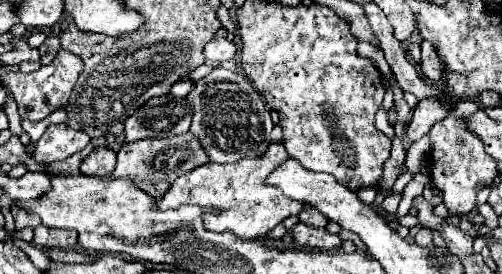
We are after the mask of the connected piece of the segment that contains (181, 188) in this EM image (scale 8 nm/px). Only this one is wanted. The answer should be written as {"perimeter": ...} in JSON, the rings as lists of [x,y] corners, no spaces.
{"perimeter":[[[271,144],[269,150],[261,156],[261,158],[253,158],[253,160],[241,160],[237,164],[201,164],[197,168],[193,168],[191,172],[179,176],[169,192],[165,192],[163,196],[155,198],[153,206],[155,208],[171,208],[171,206],[181,206],[181,204],[195,204],[195,206],[211,206],[217,208],[217,214],[211,212],[203,212],[203,226],[211,232],[233,232],[239,238],[261,238],[265,236],[271,228],[275,228],[281,220],[295,216],[303,204],[293,202],[291,198],[287,198],[281,190],[277,190],[275,186],[265,184],[265,178],[269,176],[269,172],[273,172],[279,162],[283,162],[285,158],[289,158],[287,150],[283,144]]]}

